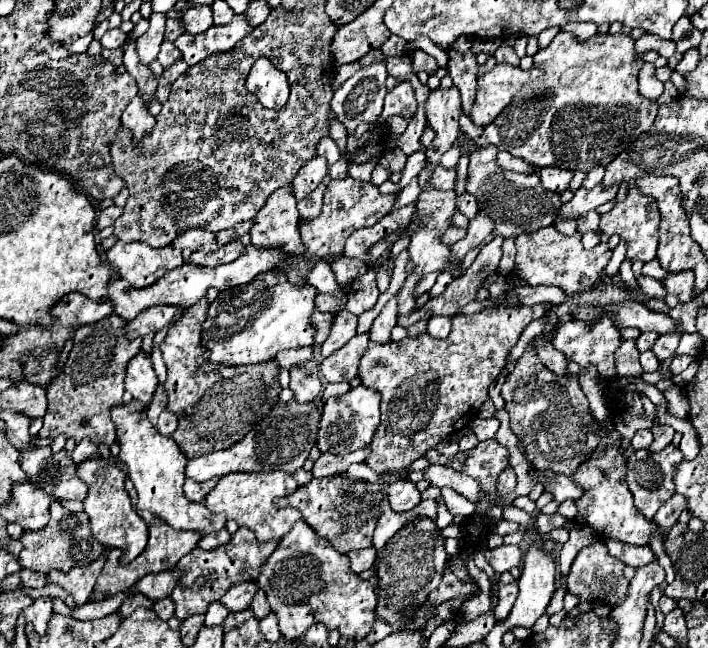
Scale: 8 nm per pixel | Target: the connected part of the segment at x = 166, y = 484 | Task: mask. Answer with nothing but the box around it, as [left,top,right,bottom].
[111,399,227,535]

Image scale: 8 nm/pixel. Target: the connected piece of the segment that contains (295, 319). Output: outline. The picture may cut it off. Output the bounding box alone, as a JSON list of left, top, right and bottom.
[201,271,315,367]

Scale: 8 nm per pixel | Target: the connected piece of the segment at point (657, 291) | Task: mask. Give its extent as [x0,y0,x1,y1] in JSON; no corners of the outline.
[639,277,665,299]

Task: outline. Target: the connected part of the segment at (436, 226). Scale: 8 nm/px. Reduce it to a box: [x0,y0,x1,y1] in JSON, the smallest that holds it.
[397,185,465,315]

